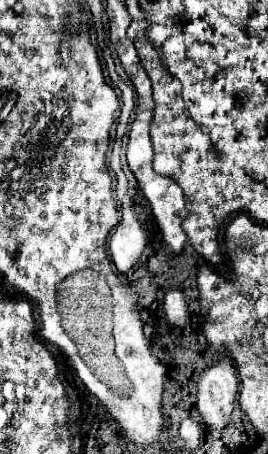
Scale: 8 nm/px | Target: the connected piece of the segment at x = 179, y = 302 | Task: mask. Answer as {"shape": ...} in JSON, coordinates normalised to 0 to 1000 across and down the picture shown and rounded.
{"shape":[[[642,634],[619,648],[619,656],[612,656],[612,683],[619,683],[634,718],[687,718],[701,709],[694,661],[687,661],[687,648],[664,634]]]}

